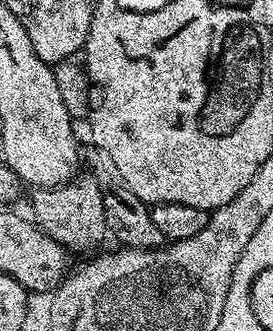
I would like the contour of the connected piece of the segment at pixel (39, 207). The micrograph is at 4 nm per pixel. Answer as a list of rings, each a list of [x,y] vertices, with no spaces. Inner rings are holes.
[[[77,176],[60,186],[36,188],[32,193],[31,221],[45,230],[58,244],[67,246],[69,251],[88,250],[106,238],[103,218],[102,192],[89,176]]]

